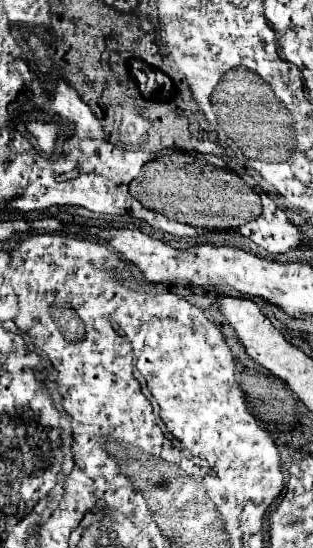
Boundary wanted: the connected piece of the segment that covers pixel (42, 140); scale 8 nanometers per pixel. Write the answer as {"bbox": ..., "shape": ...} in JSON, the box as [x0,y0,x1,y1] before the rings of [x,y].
{"bbox":[29,122,59,155],"shape":[[[35,122],[35,130],[29,130],[37,140],[39,140],[39,148],[47,155],[53,154],[53,144],[55,138],[59,134],[59,126],[57,124],[49,124],[49,122]]]}

